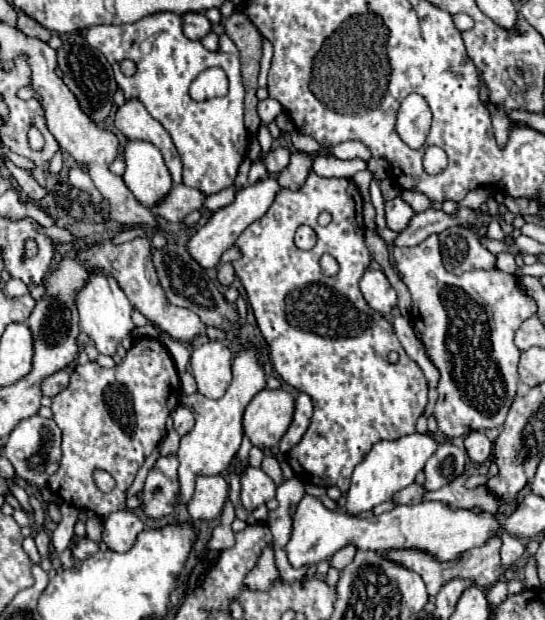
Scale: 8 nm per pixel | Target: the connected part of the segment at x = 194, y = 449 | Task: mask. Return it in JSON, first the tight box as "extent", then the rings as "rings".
{"extent":[177,341,265,501],"rings":[[[245,341],[239,349],[239,353],[233,359],[233,381],[227,393],[221,399],[207,399],[199,393],[181,397],[181,401],[193,411],[195,415],[195,427],[191,433],[181,437],[181,447],[177,453],[179,459],[179,483],[181,483],[181,499],[189,501],[193,495],[195,479],[199,475],[219,475],[221,471],[229,469],[235,453],[239,451],[243,429],[241,429],[241,417],[249,401],[265,389],[265,373],[257,357],[257,349],[251,341]]]}

